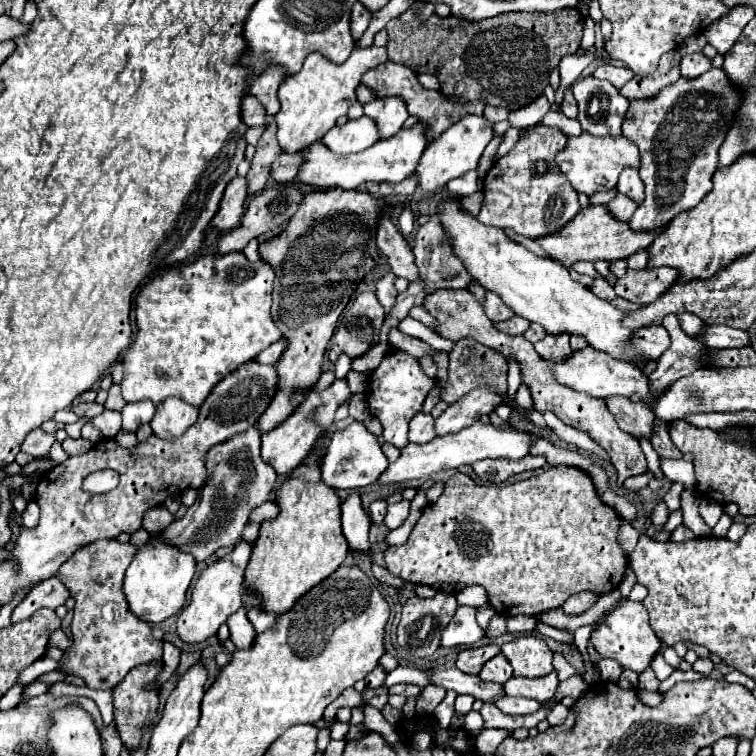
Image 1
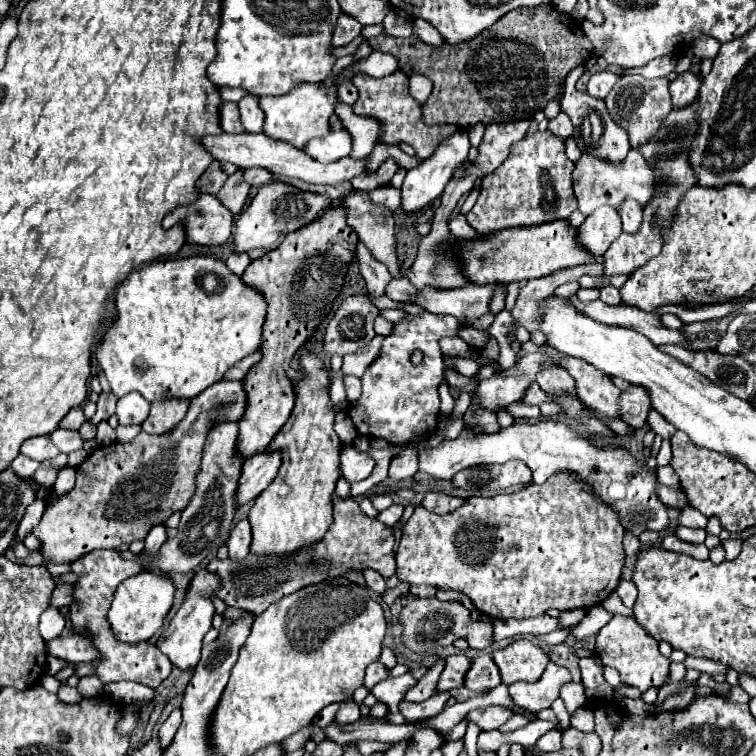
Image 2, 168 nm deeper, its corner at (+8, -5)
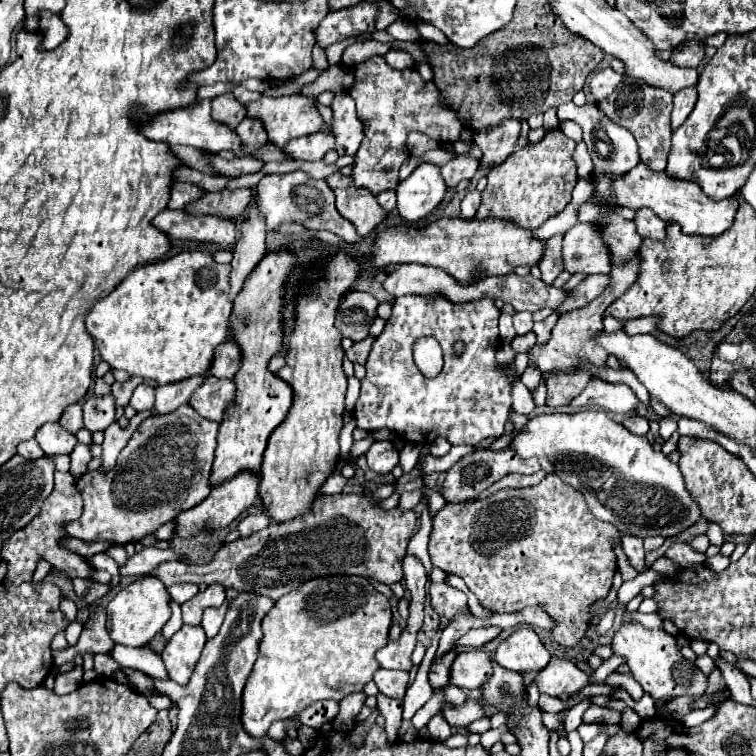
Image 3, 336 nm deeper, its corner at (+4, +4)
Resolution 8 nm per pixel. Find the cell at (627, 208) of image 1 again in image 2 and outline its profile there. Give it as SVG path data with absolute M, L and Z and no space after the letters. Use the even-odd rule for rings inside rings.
M602 206L596 212L592 212L578 228L578 242L592 256L604 256L604 252L620 234L622 234L620 214L610 206Z

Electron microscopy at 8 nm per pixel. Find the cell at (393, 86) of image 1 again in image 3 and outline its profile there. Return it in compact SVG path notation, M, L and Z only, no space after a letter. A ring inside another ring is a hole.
M378 55L356 65L354 77L356 83L348 93L356 101L358 117L366 127L366 137L356 153L352 171L352 179L358 187L368 187L374 195L386 189L396 189L398 169L408 157L406 137L410 131L420 131L440 143L458 139L462 123L440 103L436 85L432 81L422 81L414 67L402 71L392 69L388 63L384 63L384 57Z

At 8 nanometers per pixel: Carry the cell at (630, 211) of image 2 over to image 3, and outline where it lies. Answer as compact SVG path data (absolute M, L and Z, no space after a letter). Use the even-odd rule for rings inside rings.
M648 207L638 209L632 221L634 221L636 231L638 231L640 237L664 239L664 235L666 235L666 223L656 213L652 213Z

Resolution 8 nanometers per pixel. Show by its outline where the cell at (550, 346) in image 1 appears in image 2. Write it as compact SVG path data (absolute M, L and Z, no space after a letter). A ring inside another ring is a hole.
M542 368L538 374L538 386L550 396L570 396L576 394L576 384L564 368Z

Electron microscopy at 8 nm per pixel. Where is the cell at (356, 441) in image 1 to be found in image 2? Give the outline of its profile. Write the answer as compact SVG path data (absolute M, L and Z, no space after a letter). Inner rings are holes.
M354 446L342 448L342 452L340 452L340 470L342 470L342 476L350 484L366 480L372 474L374 466L376 466L374 458L370 454L366 454L366 452L356 450Z

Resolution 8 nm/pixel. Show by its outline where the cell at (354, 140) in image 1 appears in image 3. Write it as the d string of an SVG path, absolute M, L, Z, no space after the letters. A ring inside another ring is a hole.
M318 131L312 135L304 135L300 139L292 139L292 143L282 147L282 151L288 151L292 159L302 161L320 161L332 149L336 149L336 137L332 131Z

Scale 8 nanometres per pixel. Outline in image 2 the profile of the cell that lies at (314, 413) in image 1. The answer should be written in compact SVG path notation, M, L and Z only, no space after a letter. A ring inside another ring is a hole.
M262 452L262 454L248 458L242 464L242 474L238 480L240 484L236 490L236 498L238 498L236 506L244 506L250 500L254 500L276 478L278 468L280 468L278 452L274 452L274 454Z

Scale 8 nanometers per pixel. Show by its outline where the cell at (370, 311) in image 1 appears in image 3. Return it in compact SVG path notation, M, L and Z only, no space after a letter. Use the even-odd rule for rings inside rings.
M350 291L336 311L336 329L352 341L366 339L368 329L376 319L376 307L378 301L374 295L364 291Z

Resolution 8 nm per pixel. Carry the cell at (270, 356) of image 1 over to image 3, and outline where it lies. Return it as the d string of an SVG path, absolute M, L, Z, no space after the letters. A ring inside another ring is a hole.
M226 343L224 347L216 349L216 359L212 359L212 371L214 377L226 377L234 379L238 369L242 367L242 349L238 343Z

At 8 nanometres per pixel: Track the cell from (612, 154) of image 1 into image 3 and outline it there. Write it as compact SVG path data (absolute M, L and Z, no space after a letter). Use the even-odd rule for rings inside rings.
M638 163L634 169L630 169L624 175L616 175L616 179L610 177L610 195L604 197L600 193L592 193L588 203L592 205L602 205L604 201L614 201L616 205L624 205L630 209L640 209L640 207L650 207L660 219L666 223L678 223L684 233L688 235L720 235L732 225L734 213L736 213L736 199L728 197L722 201L714 201L704 191L684 179L670 177L666 171L652 171L646 163Z

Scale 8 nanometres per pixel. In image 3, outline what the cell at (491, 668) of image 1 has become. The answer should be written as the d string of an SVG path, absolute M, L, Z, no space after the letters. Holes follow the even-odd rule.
M474 649L460 653L452 665L450 683L460 689L478 689L492 677L492 653Z

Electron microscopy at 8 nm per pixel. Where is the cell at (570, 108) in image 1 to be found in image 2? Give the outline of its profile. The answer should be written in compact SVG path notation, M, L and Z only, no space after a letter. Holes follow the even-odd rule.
M560 112L554 120L548 122L548 130L554 132L556 136L560 136L562 140L566 140L566 138L572 136L572 122L564 112Z

